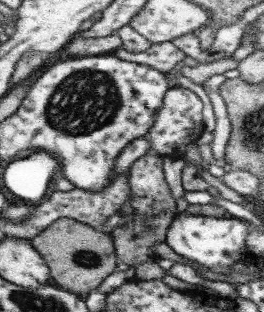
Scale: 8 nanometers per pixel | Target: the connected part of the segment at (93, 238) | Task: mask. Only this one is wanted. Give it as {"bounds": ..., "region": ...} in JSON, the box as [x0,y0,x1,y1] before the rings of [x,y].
{"bounds":[32,218,117,295],"region":[[[60,218],[32,241],[32,246],[52,268],[55,285],[80,295],[88,295],[101,286],[110,274],[117,272],[116,244],[110,235],[77,219]]]}

